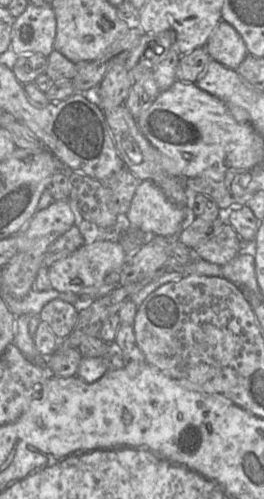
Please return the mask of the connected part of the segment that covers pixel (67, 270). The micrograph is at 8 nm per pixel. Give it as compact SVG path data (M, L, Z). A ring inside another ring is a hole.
M99 238L96 241L87 241L79 249L54 262L48 268L51 286L59 292L73 293L79 297L94 295L105 277L114 271L121 270L128 257L124 247L115 238Z

